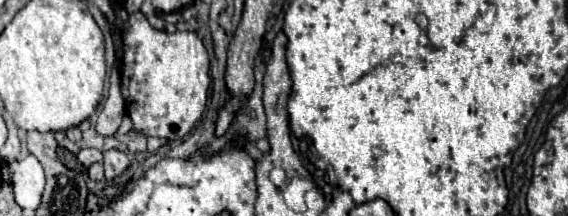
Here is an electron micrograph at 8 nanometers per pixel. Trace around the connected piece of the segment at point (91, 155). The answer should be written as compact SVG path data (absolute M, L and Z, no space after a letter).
M84 148L78 152L78 160L84 164L84 166L90 166L94 162L102 162L102 152L100 150L94 150L94 148Z

